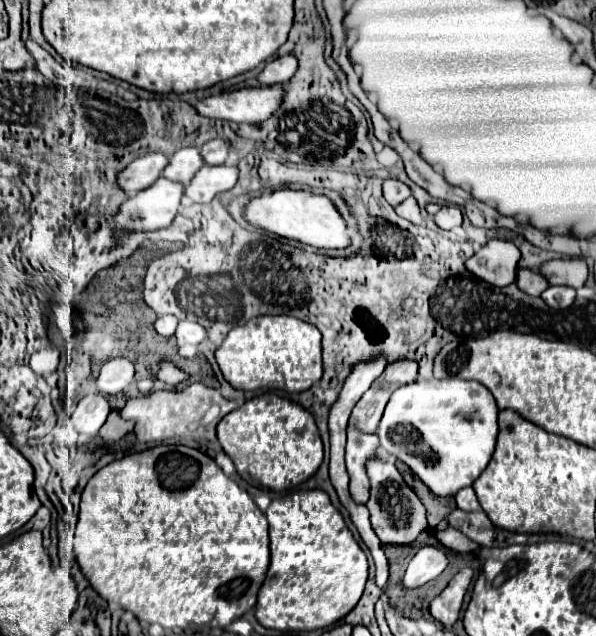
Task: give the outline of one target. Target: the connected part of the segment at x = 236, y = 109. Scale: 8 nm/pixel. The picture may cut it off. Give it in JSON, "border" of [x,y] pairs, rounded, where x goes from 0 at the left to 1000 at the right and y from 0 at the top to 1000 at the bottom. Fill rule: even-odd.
{"border":[[[409,137],[403,143],[379,143],[369,149],[352,149],[332,162],[326,171],[356,187],[376,187],[393,193],[436,193],[446,190],[477,153],[470,137]]]}

